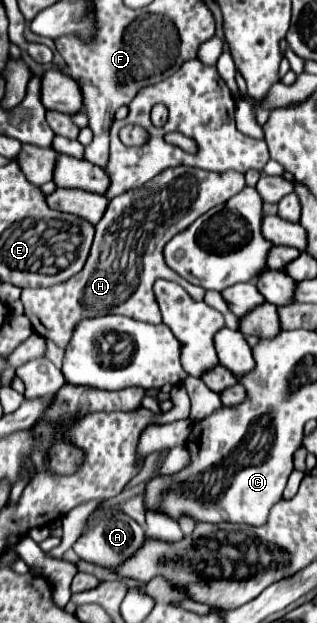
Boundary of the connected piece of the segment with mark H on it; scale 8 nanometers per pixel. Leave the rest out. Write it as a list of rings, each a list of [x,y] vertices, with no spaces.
[[[173,167],[153,177],[153,181],[145,183],[141,189],[113,197],[101,223],[95,225],[95,239],[85,267],[61,285],[21,291],[21,303],[25,307],[25,315],[31,319],[33,331],[65,349],[73,337],[75,325],[83,319],[117,313],[157,325],[159,305],[153,295],[155,279],[175,281],[195,301],[203,301],[205,289],[191,285],[165,265],[163,245],[173,235],[187,229],[205,211],[225,203],[243,187],[245,177],[237,171],[213,173],[195,167]]]

